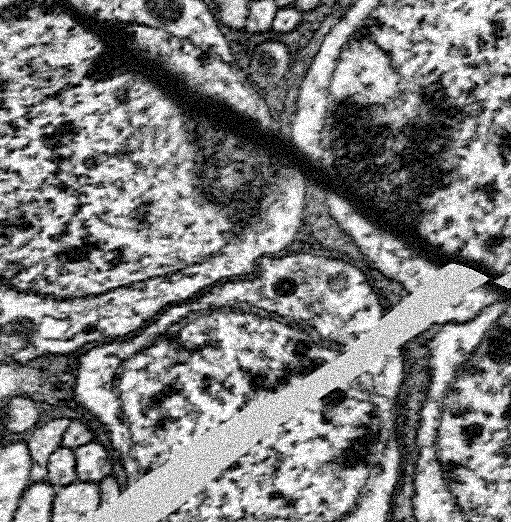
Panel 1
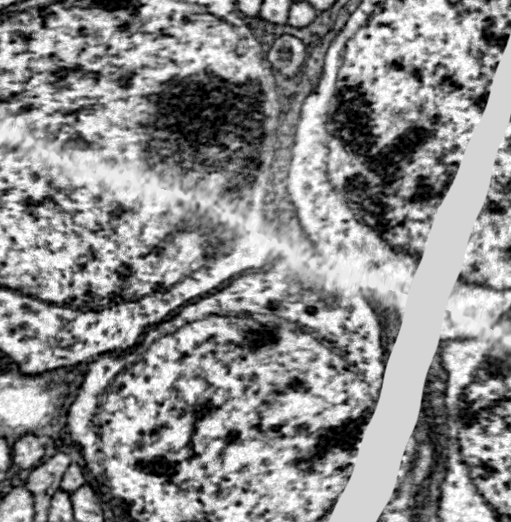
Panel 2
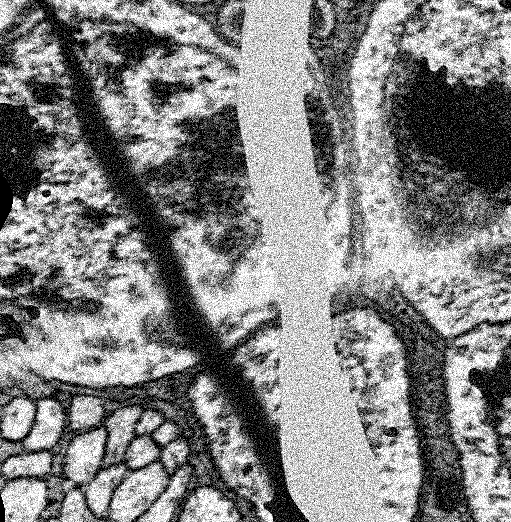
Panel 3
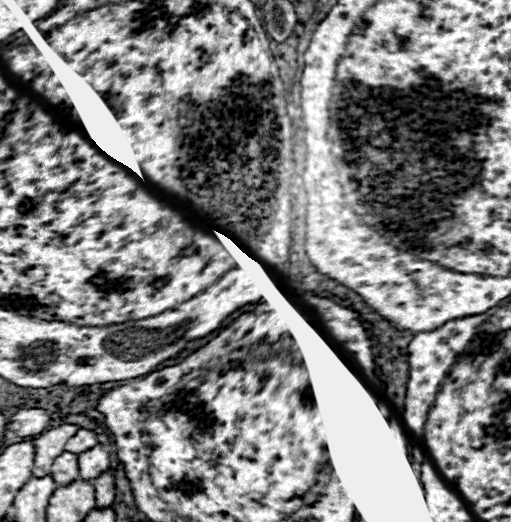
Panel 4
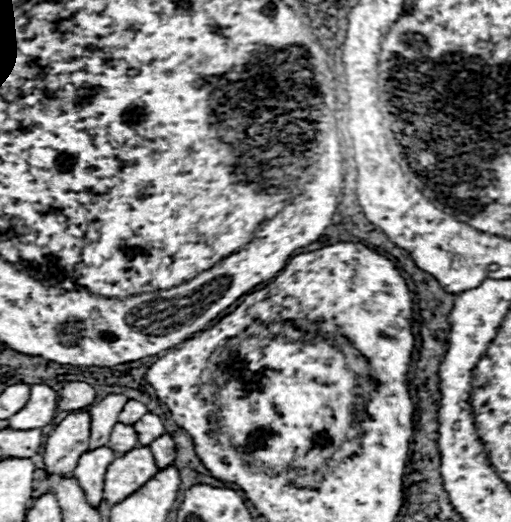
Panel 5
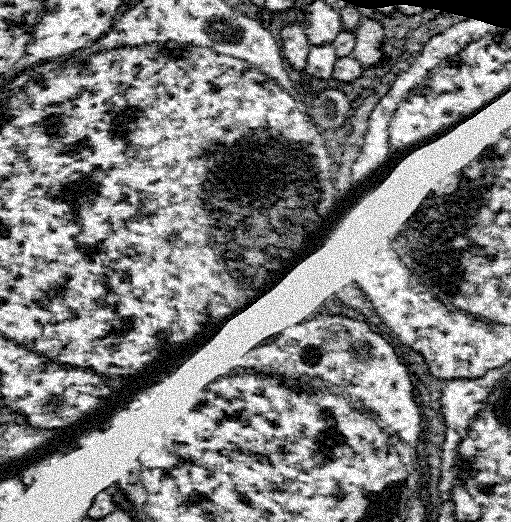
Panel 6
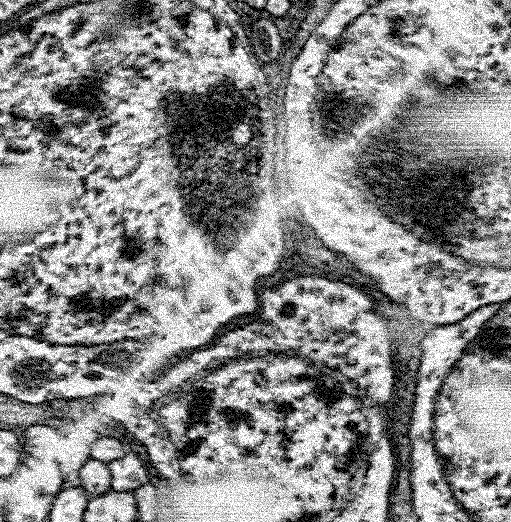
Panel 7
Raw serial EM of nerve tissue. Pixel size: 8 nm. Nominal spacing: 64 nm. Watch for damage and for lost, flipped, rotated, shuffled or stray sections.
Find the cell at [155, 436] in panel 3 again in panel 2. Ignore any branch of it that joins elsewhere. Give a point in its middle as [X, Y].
[88, 511]

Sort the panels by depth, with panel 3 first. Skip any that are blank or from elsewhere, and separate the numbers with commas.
3, 5, 4, 7, 1, 6, 2

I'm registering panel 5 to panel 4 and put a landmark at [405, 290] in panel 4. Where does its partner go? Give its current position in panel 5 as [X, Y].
[445, 248]

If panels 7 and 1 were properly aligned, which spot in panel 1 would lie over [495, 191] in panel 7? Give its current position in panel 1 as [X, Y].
[449, 214]

